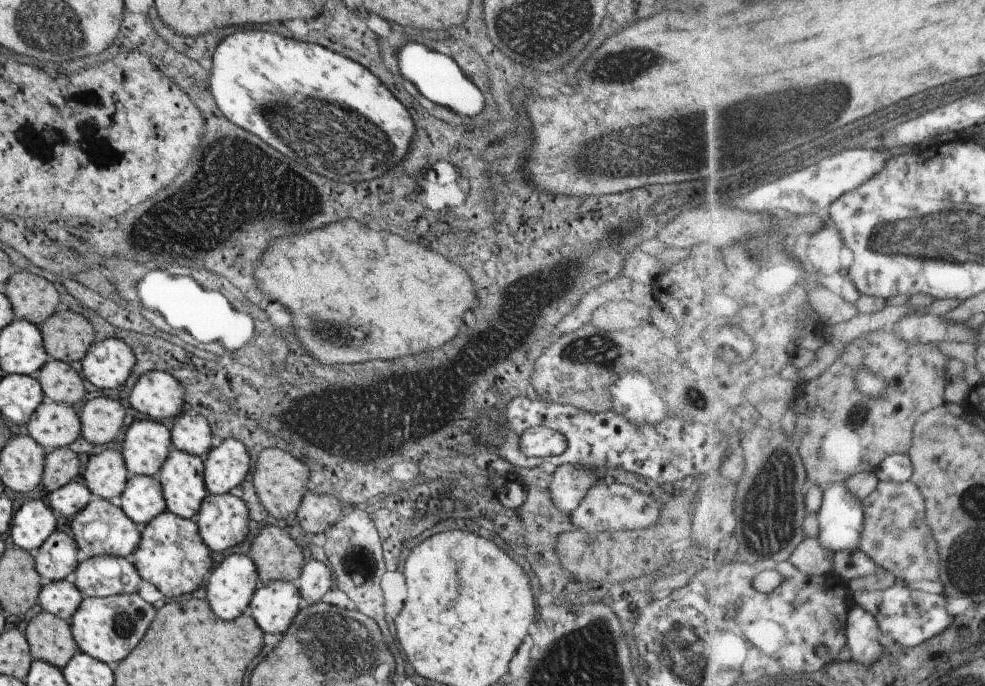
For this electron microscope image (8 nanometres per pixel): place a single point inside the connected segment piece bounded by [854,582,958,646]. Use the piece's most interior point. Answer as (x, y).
(911, 616)

